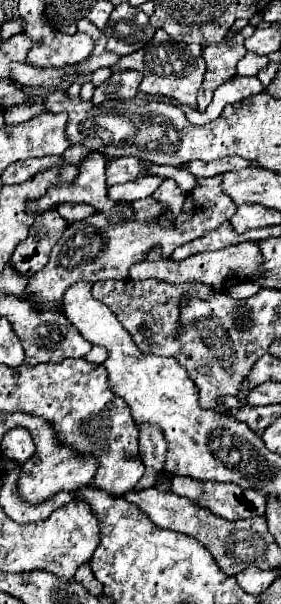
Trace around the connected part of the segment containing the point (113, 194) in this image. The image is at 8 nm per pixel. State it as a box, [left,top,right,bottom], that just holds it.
[108,176,162,202]

